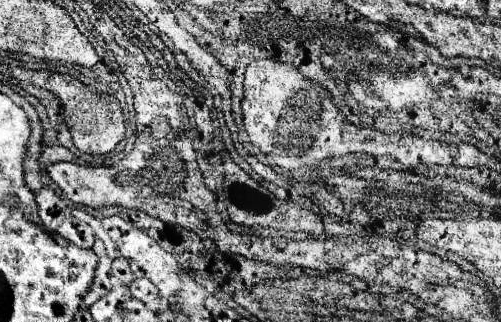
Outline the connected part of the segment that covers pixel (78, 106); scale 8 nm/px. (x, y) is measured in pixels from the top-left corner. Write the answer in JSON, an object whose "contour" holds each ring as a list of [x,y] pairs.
{"contour":[[[56,75],[56,77],[26,77],[20,79],[32,85],[38,85],[46,91],[52,91],[54,95],[58,95],[64,103],[64,115],[66,115],[66,125],[72,133],[72,141],[74,145],[82,151],[82,153],[92,153],[92,155],[102,155],[102,153],[110,153],[112,149],[116,149],[116,145],[124,139],[124,113],[120,107],[120,101],[112,95],[100,93],[90,85],[84,85],[80,79],[72,77],[72,75]]]}

